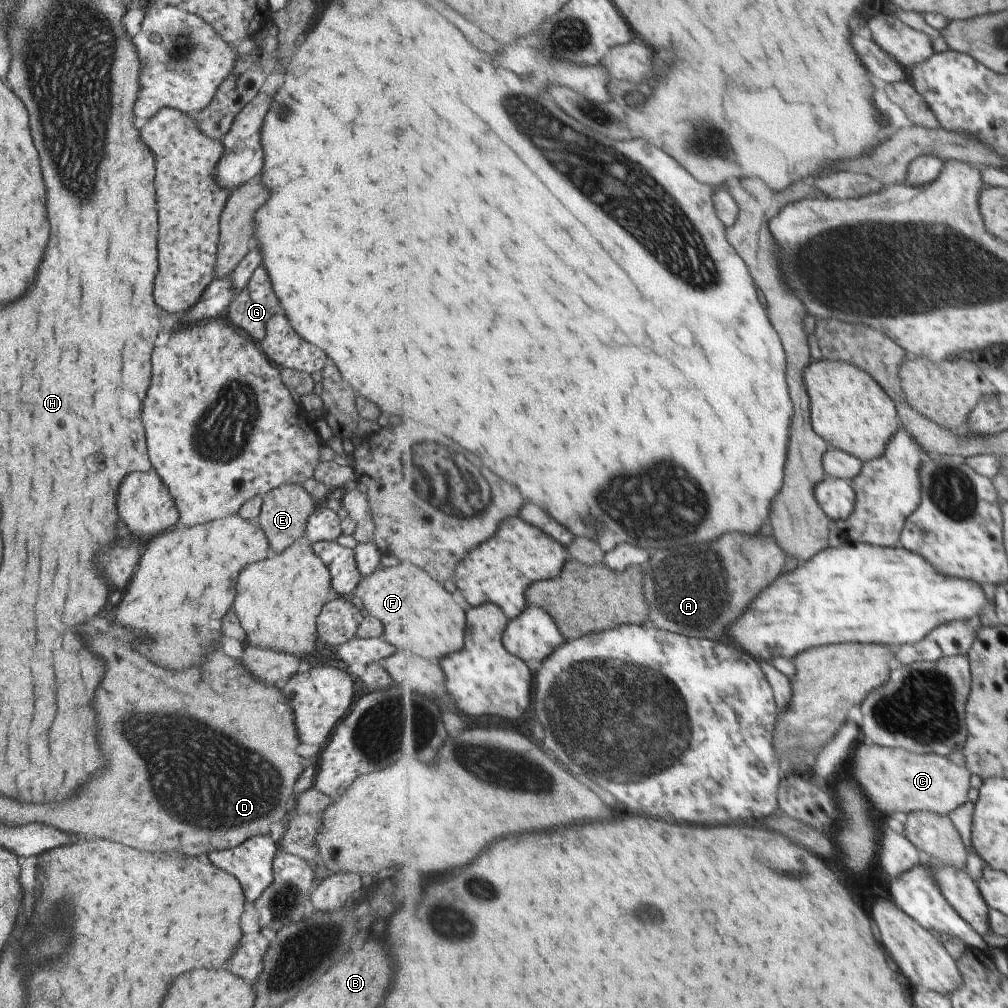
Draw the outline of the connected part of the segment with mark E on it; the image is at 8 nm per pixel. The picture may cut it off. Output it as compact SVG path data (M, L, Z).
M281 484L275 490L263 494L261 507L256 519L256 526L263 532L267 538L268 547L271 552L283 552L289 544L295 540L305 541L304 527L307 516L313 512L315 505L309 492L305 492L303 484Z

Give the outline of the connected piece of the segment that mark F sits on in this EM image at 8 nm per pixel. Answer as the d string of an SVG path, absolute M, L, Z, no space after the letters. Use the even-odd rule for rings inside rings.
M384 561L373 574L355 584L350 597L354 596L359 598L366 616L381 622L381 639L393 646L394 652L413 652L425 658L439 658L465 648L465 610L457 606L453 594L447 592L442 582L419 568L419 564Z

